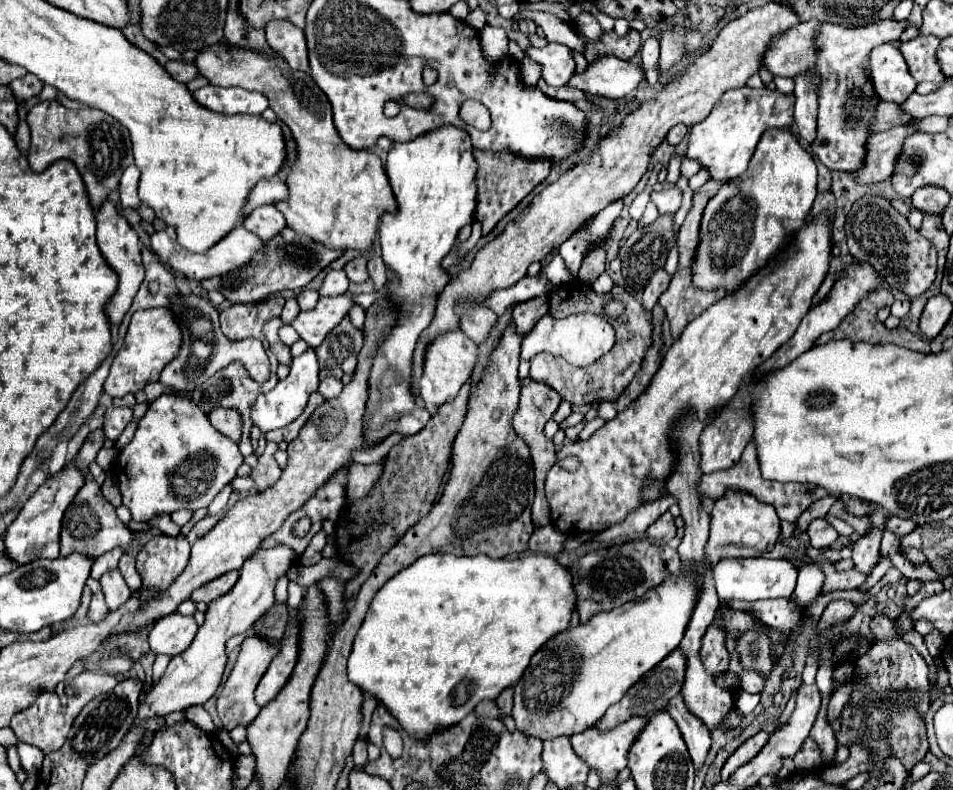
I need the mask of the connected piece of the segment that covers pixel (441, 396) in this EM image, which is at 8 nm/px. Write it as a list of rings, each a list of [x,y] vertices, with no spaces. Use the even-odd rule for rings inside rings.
[[[460,329],[442,333],[442,335],[436,335],[434,339],[430,339],[426,353],[424,353],[424,371],[422,371],[422,377],[418,383],[418,393],[424,399],[424,403],[430,407],[440,407],[442,403],[454,399],[458,395],[460,387],[472,375],[476,357],[478,357],[476,343],[472,339],[468,339]]]

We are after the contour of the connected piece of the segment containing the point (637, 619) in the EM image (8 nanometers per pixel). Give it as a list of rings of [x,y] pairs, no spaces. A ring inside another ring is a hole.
[[[682,575],[678,579],[662,583],[662,587],[650,589],[640,601],[630,601],[612,611],[592,615],[584,625],[568,627],[566,631],[548,639],[534,655],[524,675],[514,687],[512,717],[516,729],[524,735],[538,739],[554,739],[560,735],[572,737],[592,727],[610,705],[618,703],[622,695],[666,655],[670,655],[682,641],[690,611],[694,611],[694,575]]]

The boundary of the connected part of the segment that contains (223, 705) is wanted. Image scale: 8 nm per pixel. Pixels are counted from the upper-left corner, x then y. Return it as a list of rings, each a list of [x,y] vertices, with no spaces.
[[[252,635],[246,637],[246,641],[242,643],[240,647],[240,655],[238,655],[238,661],[218,697],[218,717],[220,717],[220,723],[222,723],[222,729],[220,731],[226,731],[230,733],[234,727],[238,725],[244,725],[248,727],[256,715],[260,713],[260,707],[254,703],[254,691],[256,691],[256,685],[258,681],[262,679],[262,675],[266,673],[272,657],[278,653],[278,643],[274,643],[274,647],[266,647],[266,643],[262,643],[262,639],[254,639]]]

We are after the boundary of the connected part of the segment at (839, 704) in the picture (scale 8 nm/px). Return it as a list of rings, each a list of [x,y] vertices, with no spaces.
[[[852,683],[840,685],[840,687],[832,693],[832,699],[830,699],[830,703],[828,703],[828,713],[826,713],[828,723],[832,723],[832,721],[840,715],[842,707],[850,701],[850,693],[852,693]]]

